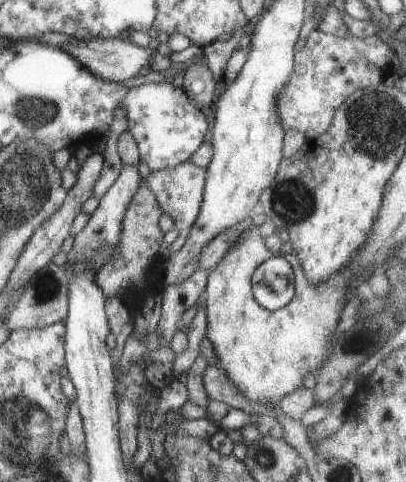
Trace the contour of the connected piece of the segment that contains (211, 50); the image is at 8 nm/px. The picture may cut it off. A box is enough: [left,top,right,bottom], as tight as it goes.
[201,28,246,94]

